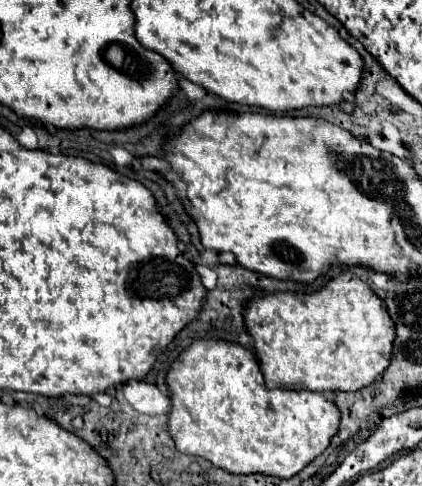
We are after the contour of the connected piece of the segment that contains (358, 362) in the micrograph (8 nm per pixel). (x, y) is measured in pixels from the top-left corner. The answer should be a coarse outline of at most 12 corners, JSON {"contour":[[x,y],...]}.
{"contour":[[354,273],[254,299],[268,387],[360,391],[396,327]]}

